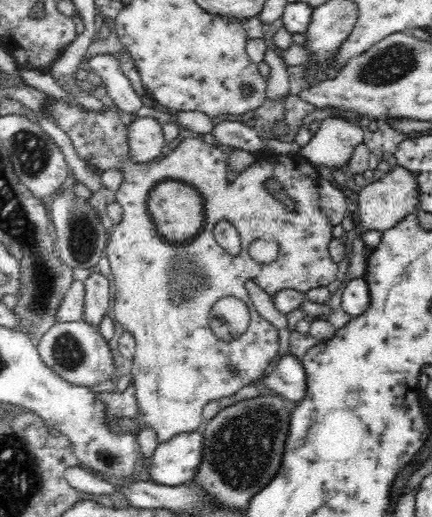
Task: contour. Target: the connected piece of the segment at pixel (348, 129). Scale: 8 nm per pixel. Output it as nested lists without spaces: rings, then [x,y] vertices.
[[[342,117],[324,119],[311,134],[308,143],[301,145],[296,154],[314,167],[326,166],[330,172],[349,166],[352,153],[362,143],[360,127]]]

